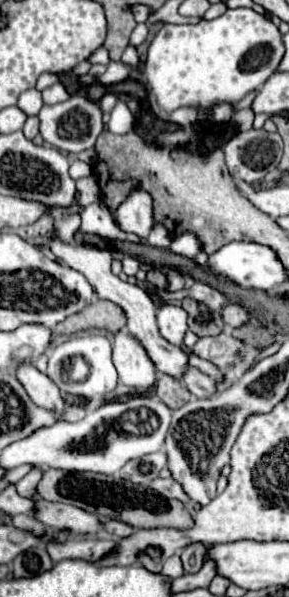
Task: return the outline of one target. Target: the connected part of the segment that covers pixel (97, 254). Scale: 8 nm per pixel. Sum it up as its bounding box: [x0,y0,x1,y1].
[47,233,189,383]

